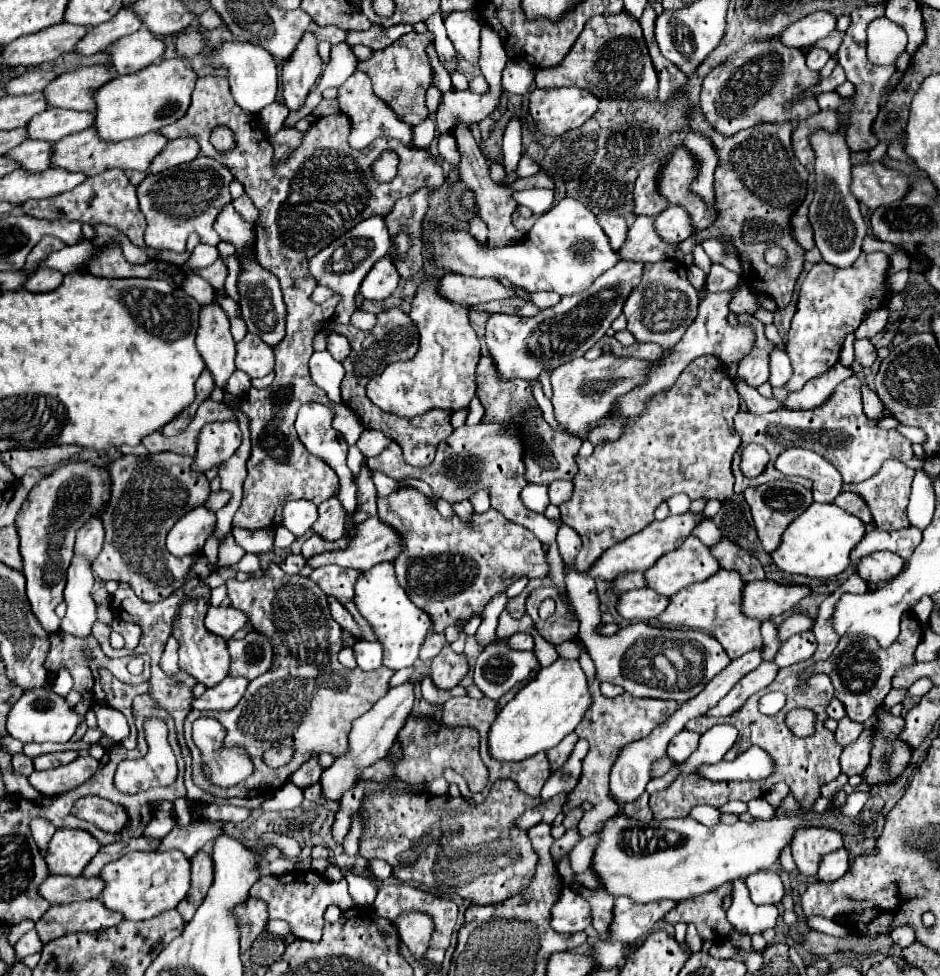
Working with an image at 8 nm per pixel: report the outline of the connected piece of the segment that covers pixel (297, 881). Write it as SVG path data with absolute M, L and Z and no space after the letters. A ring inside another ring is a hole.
M294 870L282 876L274 874L264 874L252 888L250 896L264 900L268 906L268 918L280 918L286 920L292 926L292 934L302 940L318 942L322 938L322 926L324 926L324 910L330 904L338 904L338 907L345 912L353 908L356 904L348 894L348 884L346 880L340 882L326 882L324 876L316 872L304 872L304 870Z

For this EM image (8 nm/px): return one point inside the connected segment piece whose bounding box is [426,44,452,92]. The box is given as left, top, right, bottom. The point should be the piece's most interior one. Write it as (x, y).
(440, 79)

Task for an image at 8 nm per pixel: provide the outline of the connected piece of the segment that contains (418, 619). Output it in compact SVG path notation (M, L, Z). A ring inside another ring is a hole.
M382 562L378 566L372 566L368 572L362 572L354 586L354 592L354 604L370 622L378 642L384 648L384 666L388 666L390 670L412 666L418 660L418 650L422 648L426 634L430 634L432 630L432 622L424 610L418 610L418 606L410 602L402 586L398 586L394 566L390 562Z

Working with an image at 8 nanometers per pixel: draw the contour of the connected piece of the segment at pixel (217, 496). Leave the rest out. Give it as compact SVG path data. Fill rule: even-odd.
M220 490L220 492L212 492L204 504L208 506L208 510L212 510L212 512L218 512L218 510L220 510L220 508L222 508L222 506L228 502L228 498L230 498L230 494Z

